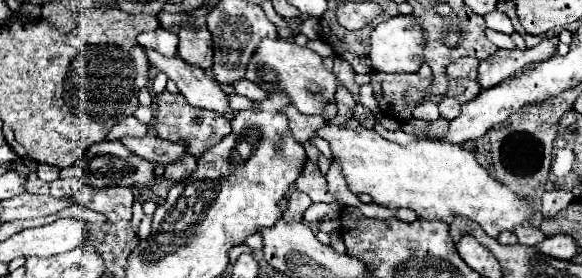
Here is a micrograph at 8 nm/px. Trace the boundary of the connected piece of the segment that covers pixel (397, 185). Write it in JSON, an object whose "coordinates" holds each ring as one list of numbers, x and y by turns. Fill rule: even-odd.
{"coordinates":[[323,125,315,131,315,137,321,137,331,147,331,159,341,163,341,173,347,181,347,187,355,195,369,195,373,203,389,207,389,209,413,209,421,219,439,219,443,223,451,223,455,215,469,217,471,221,479,223,481,229,489,237,497,237,501,231,513,231,517,225,529,225,529,219,533,215,531,201,523,201,517,195,511,195,507,187,503,187,499,181,495,181,477,161,475,155,469,151,463,151,459,145,451,145,447,141,429,141,419,139,411,141,409,145,399,145,383,139,373,129,357,127,349,129,343,125]]}

